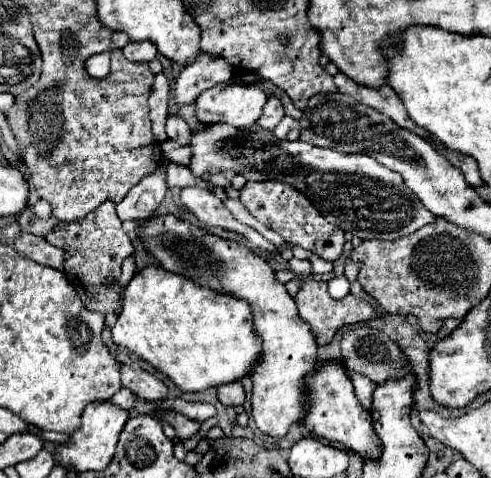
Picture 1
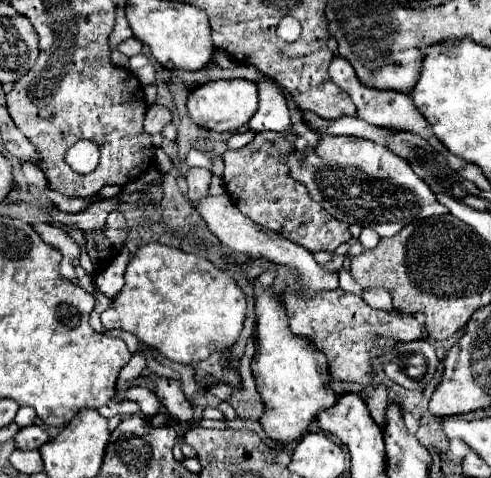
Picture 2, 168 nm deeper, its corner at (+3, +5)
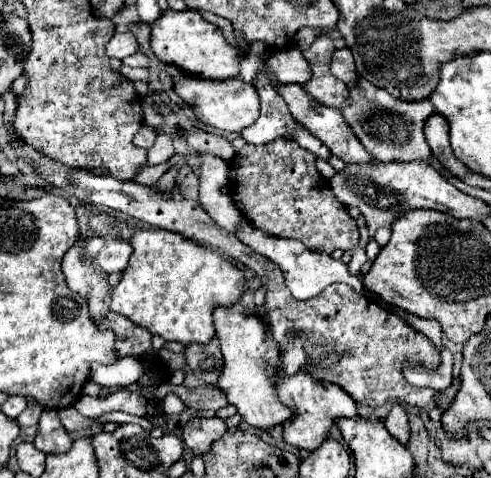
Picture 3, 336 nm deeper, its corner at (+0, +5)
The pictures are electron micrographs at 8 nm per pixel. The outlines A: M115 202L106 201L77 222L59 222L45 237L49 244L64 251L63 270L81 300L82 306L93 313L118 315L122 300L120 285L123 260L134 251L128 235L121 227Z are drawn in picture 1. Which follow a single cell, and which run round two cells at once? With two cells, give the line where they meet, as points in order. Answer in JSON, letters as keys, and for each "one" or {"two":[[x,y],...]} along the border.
{"A":"one"}

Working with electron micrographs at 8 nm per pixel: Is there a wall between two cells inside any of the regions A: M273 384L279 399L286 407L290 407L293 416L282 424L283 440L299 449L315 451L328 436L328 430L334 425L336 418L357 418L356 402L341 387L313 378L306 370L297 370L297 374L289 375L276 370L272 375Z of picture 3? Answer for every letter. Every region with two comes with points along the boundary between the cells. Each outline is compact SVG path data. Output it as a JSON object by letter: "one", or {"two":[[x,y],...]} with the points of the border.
{"A":"one"}

